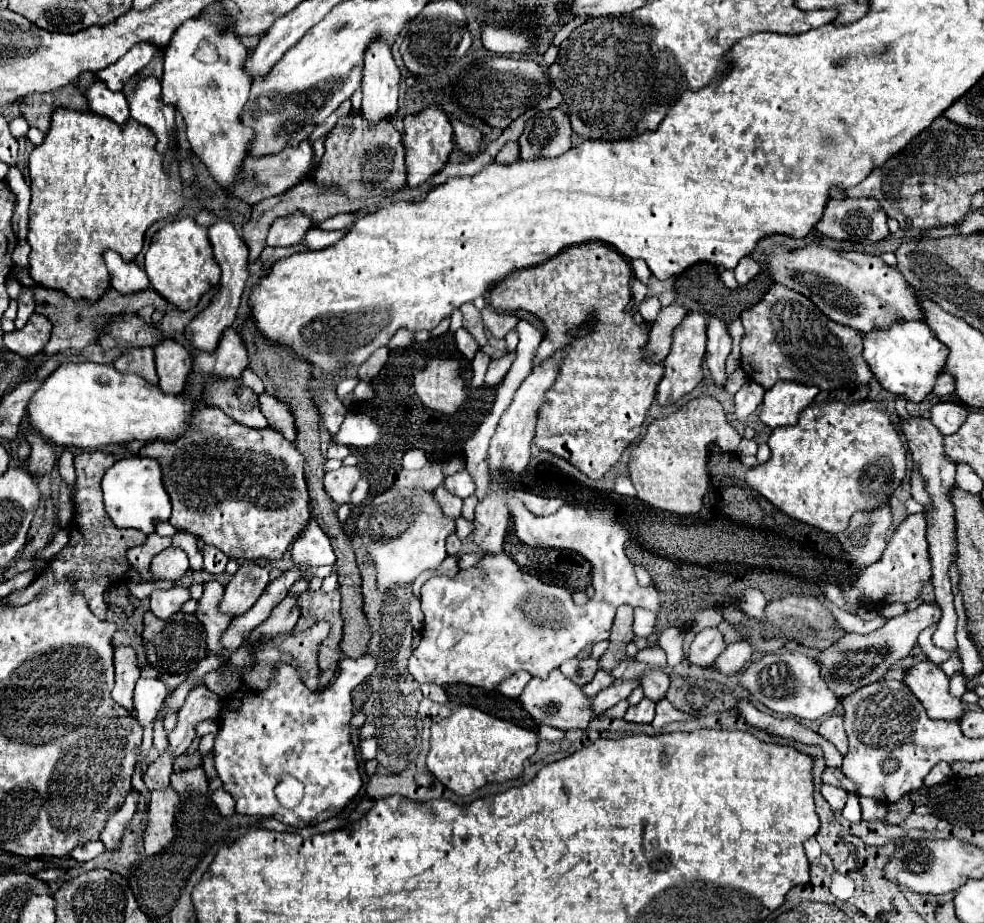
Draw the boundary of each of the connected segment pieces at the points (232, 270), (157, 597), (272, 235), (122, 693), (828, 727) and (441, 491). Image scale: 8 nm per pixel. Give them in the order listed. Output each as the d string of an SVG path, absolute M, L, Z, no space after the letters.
M215 221L209 227L207 235L209 235L209 241L213 245L213 255L215 255L215 259L217 259L217 263L221 267L221 285L219 285L217 295L211 299L211 303L203 311L199 311L191 319L191 323L185 327L185 339L195 351L213 351L217 347L221 333L229 325L233 325L233 321L235 321L235 313L237 313L241 295L245 291L247 277L249 277L249 269L247 269L249 251L247 251L247 245L241 243L241 237L235 231L235 227L229 221Z
M173 587L169 591L153 591L151 593L151 611L159 619L169 619L173 613L181 611L183 603L191 599L187 587Z
M301 211L287 215L287 217L279 217L267 233L267 245L269 247L289 247L295 245L299 241L303 241L307 229L313 225L313 219Z
M117 645L115 647L115 689L113 699L133 711L133 689L135 681L139 679L141 671L137 665L137 651L131 645Z
M827 717L827 719L819 725L817 733L819 733L821 737L825 737L827 741L831 741L841 755L847 753L849 741L847 741L845 729L843 729L843 717Z
M443 483L435 489L435 499L439 501L439 505L441 505L441 509L443 509L445 515L449 515L449 517L453 517L453 519L461 517L461 503L463 503L463 501L461 501L457 495L449 493Z

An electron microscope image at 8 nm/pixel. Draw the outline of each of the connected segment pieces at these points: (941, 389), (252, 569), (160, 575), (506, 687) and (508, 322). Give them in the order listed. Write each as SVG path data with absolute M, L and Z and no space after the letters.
M941 375L939 381L937 381L937 385L935 385L935 389L933 389L933 393L935 393L937 397L951 395L953 391L955 391L955 381L953 381L953 377L949 377L949 375Z
M243 561L225 587L223 601L219 609L223 613L231 613L235 617L243 615L253 607L253 603L261 597L269 583L269 569L255 561Z
M169 547L153 557L151 573L155 581L163 579L181 579L189 571L189 559L183 549Z
M517 671L515 675L511 675L509 679L505 679L499 685L499 691L501 691L501 695L505 695L509 699L519 699L529 681L531 681L531 675L527 671Z
M485 307L485 309L481 311L481 317L483 317L483 325L485 325L485 327L493 333L493 337L497 337L497 339L505 339L505 335L507 335L509 331L513 331L515 325L519 323L517 317L513 317L513 315L509 315L509 313L499 313L499 311L489 309L489 307Z

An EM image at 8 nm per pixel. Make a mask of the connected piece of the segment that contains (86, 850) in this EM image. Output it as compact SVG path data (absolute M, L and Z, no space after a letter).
M94 841L86 843L85 845L79 845L77 849L73 849L69 853L69 857L75 859L75 861L79 861L79 863L85 863L85 861L91 861L97 855L101 855L101 851L103 851L102 841Z

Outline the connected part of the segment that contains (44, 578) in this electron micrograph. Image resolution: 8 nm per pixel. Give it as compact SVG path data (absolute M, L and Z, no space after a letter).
M83 451L83 453L75 455L75 473L77 473L75 493L73 493L75 515L73 515L73 523L69 529L69 543L57 555L51 557L49 565L41 573L37 573L37 577L31 581L31 585L7 595L3 599L3 605L25 605L25 603L33 601L35 595L39 595L47 585L65 581L65 579L67 581L75 579L75 583L77 583L79 591L85 595L93 615L97 619L105 621L105 617L107 617L107 603L103 599L105 591L113 585L127 583L127 579L129 579L127 551L131 547L143 545L147 539L147 535L137 529L117 529L105 513L101 477L113 465L113 461L115 461L113 455L109 455L105 451Z

